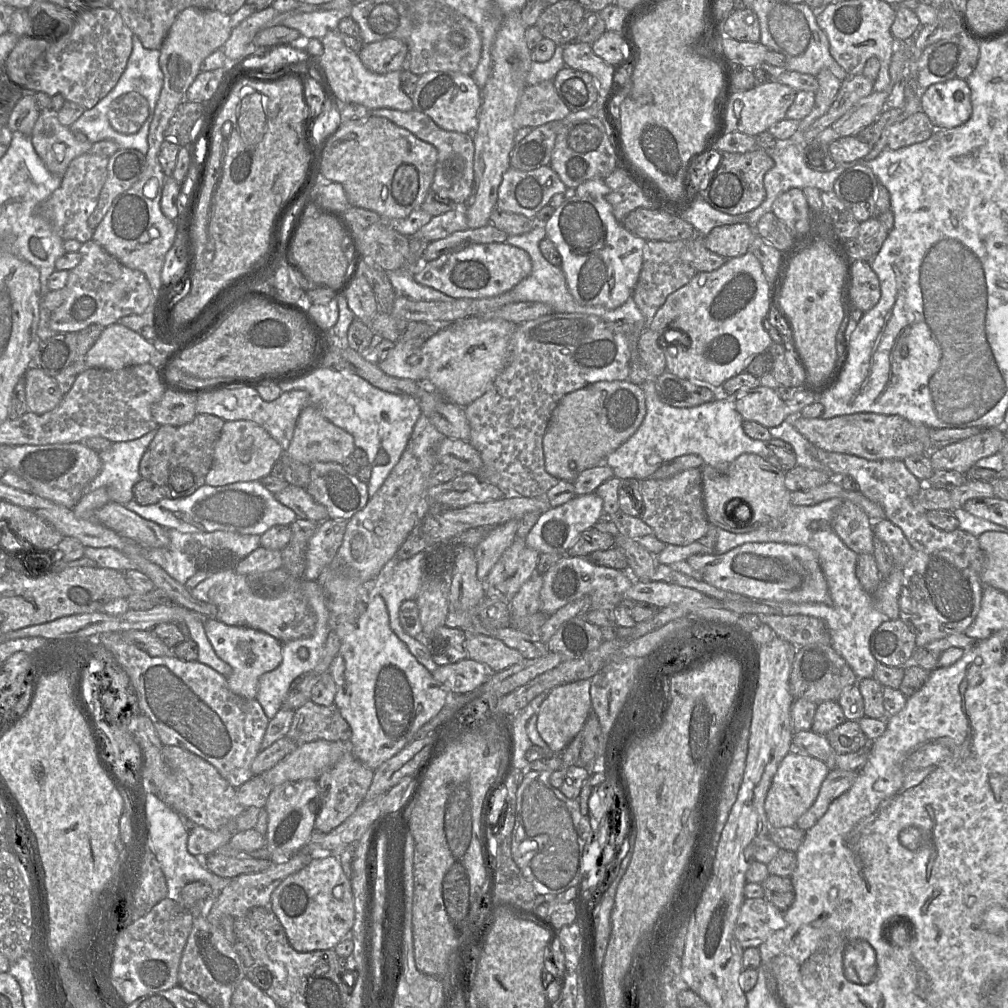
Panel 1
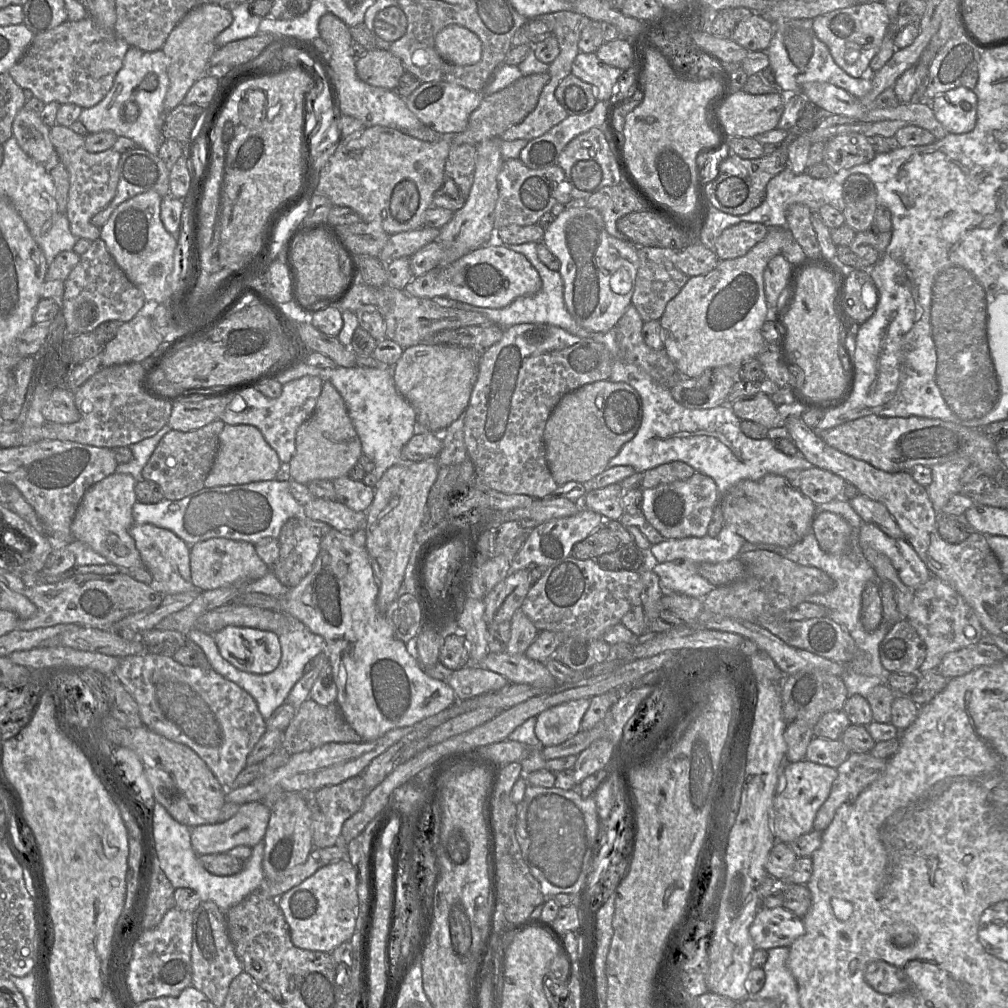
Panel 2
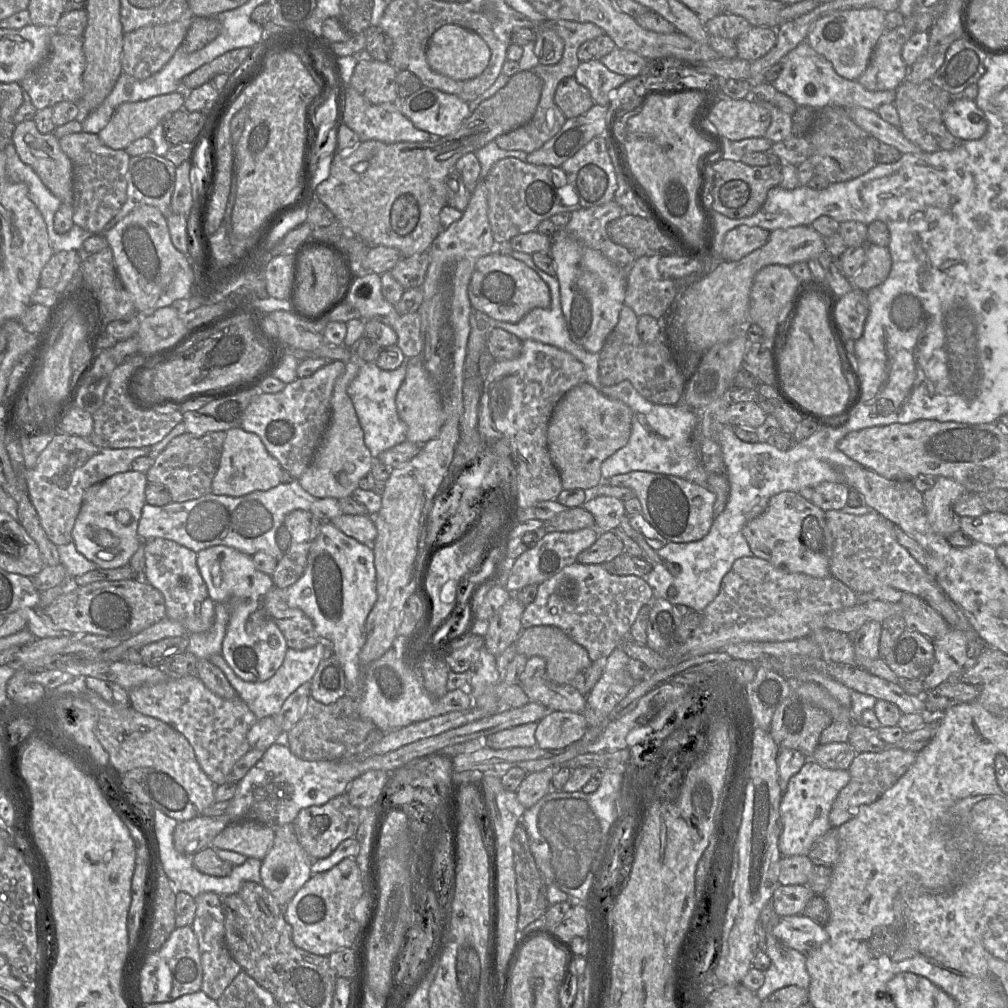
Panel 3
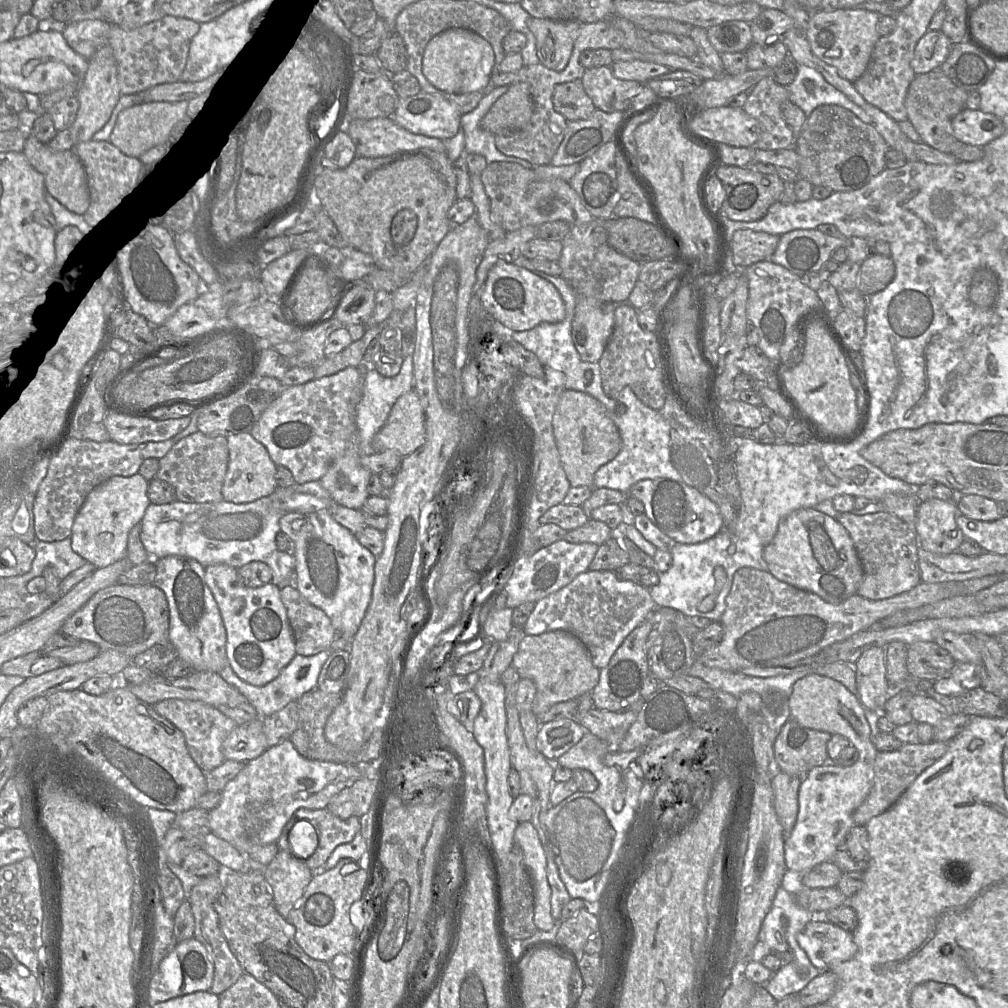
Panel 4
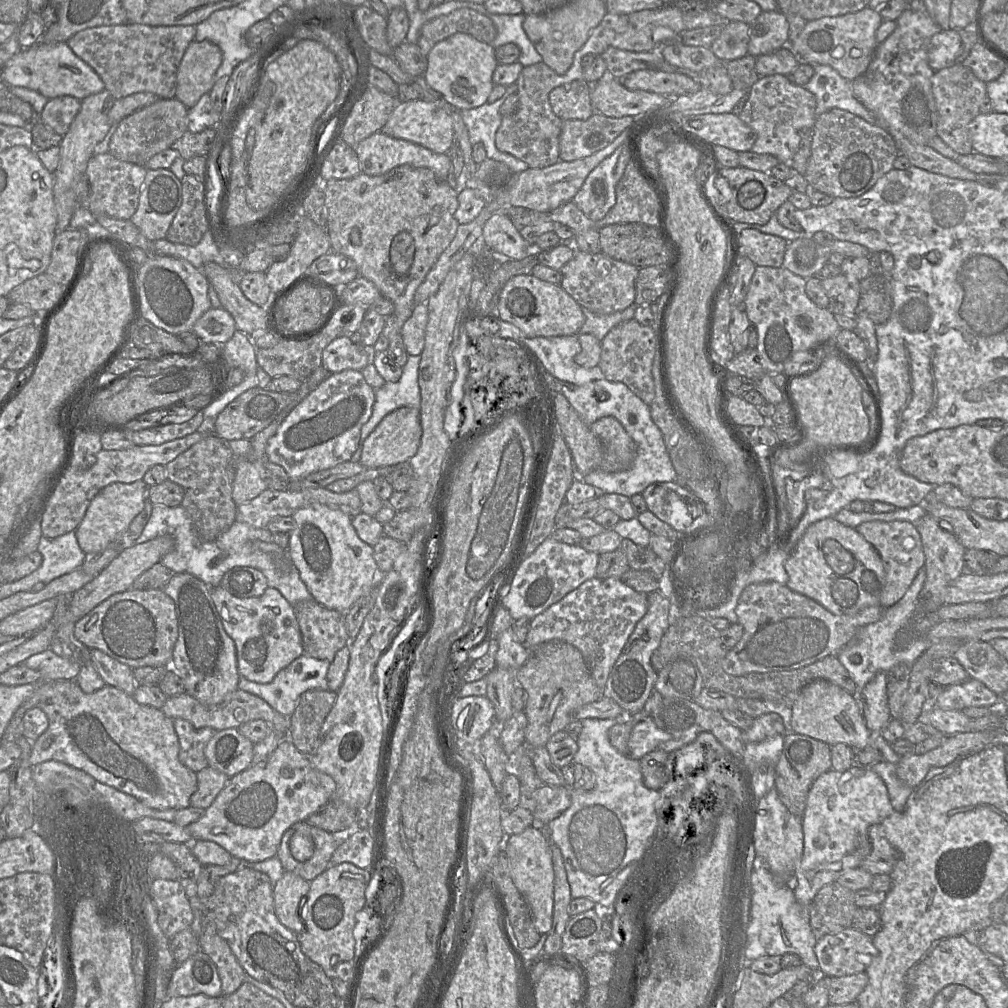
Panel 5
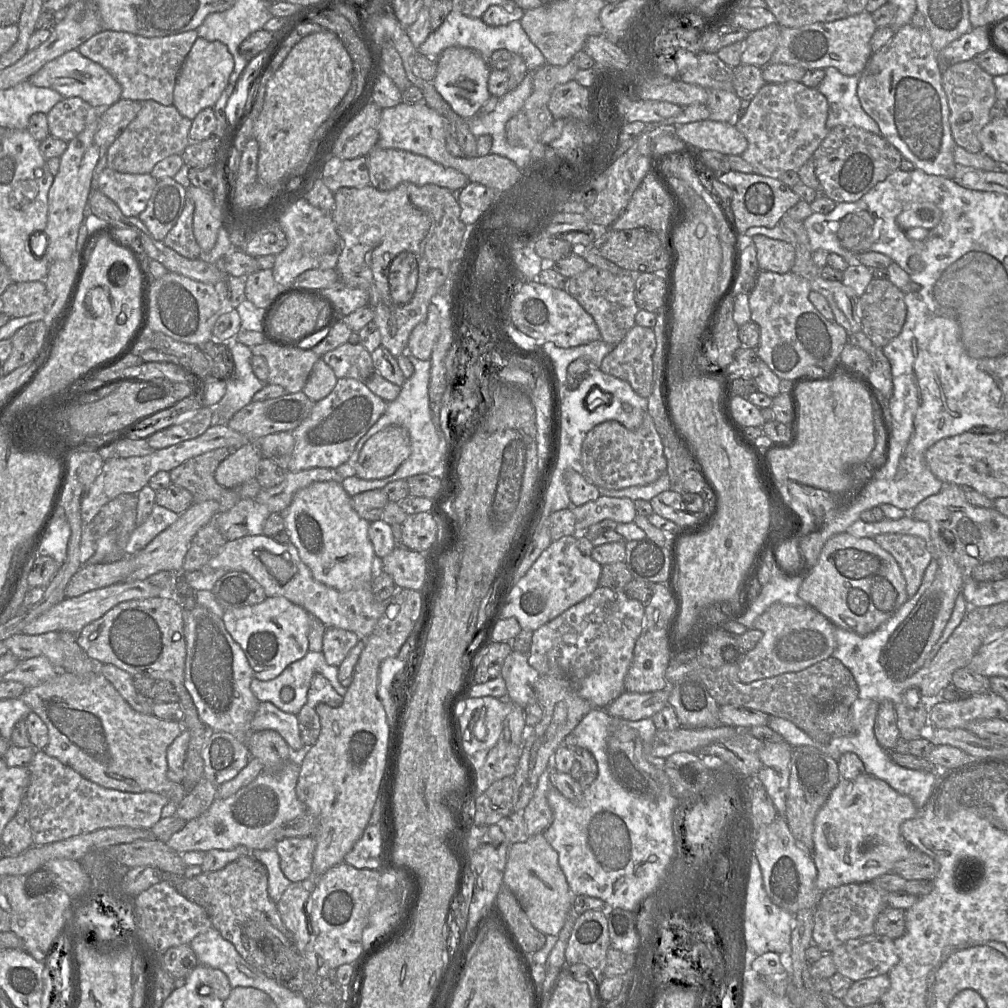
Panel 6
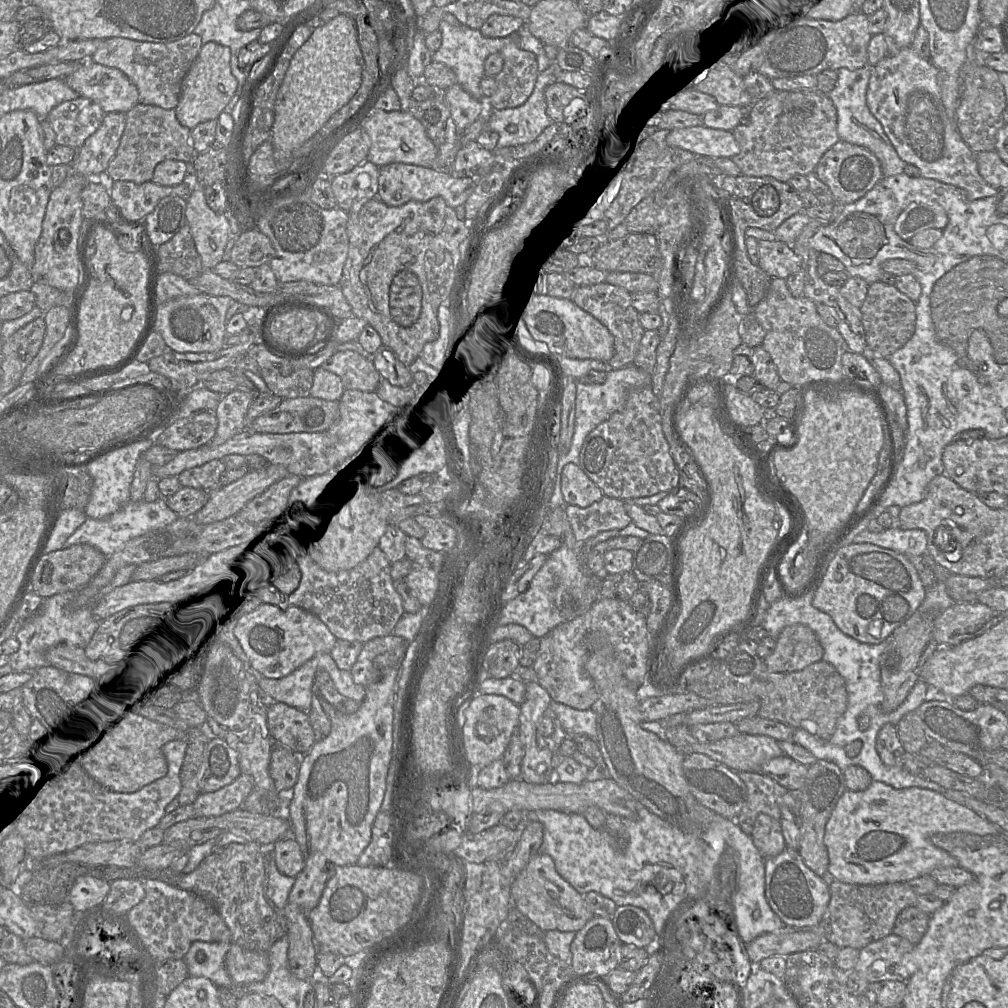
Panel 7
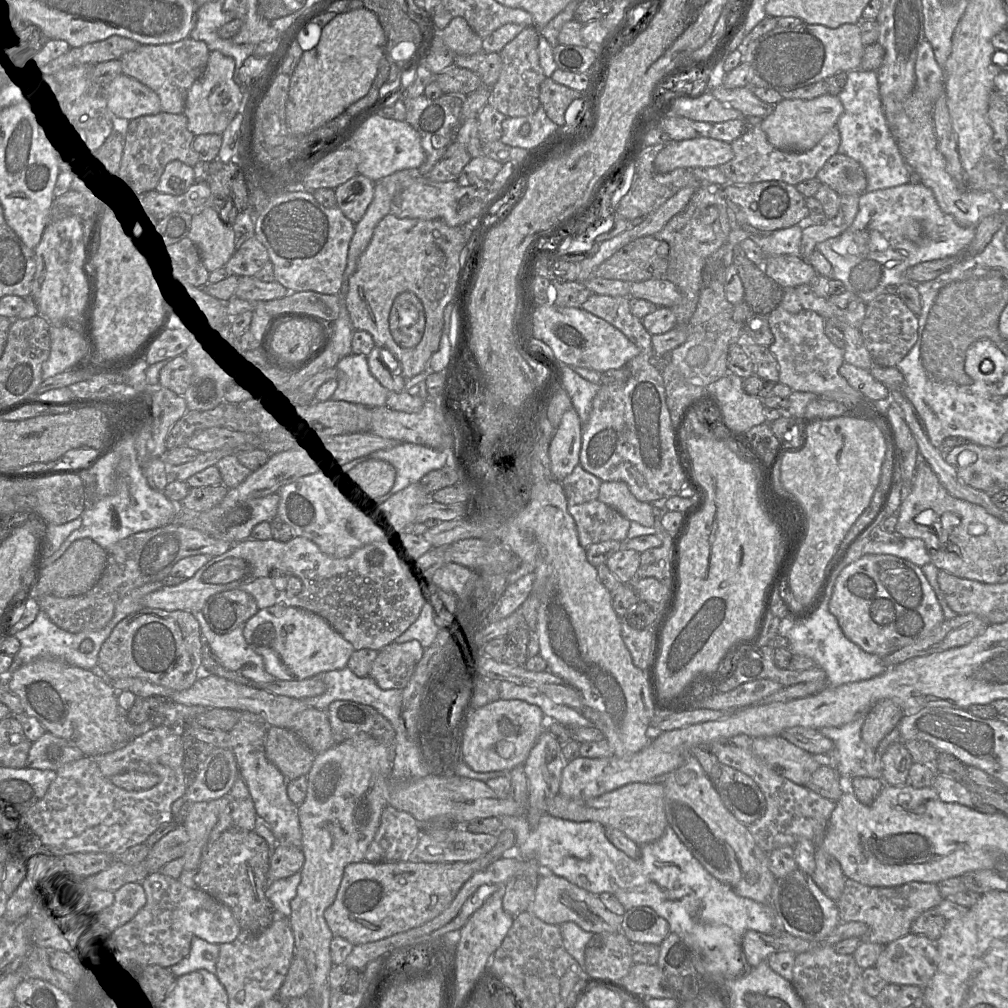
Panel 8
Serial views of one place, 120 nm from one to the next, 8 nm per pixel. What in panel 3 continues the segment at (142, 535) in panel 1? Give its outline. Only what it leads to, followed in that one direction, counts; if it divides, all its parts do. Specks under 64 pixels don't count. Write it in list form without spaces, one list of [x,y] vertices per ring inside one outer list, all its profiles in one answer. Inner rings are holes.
[[[164,538],[142,542],[145,553],[144,579],[162,593],[166,604],[166,616],[180,622],[188,635],[208,631],[214,622],[215,602],[210,598],[197,567],[197,553]]]

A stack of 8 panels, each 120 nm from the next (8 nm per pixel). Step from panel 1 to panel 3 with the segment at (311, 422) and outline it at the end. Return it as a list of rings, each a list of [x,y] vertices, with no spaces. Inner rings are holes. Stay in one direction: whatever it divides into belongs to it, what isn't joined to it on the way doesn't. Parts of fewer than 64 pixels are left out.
[[[353,361],[345,363],[345,371],[333,388],[331,421],[314,454],[307,470],[297,480],[301,487],[315,498],[335,498],[352,496],[359,487],[360,479],[371,471],[372,459],[364,442],[364,433],[359,423],[351,398],[347,393],[349,384],[357,376],[359,366]]]

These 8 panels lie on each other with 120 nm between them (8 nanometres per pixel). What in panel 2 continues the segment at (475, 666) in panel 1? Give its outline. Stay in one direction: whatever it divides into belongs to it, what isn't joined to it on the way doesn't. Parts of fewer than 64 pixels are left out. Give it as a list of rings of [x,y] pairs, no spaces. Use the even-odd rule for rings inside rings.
[[[470,665],[454,670],[444,682],[454,690],[457,700],[497,692],[510,683],[503,675]]]

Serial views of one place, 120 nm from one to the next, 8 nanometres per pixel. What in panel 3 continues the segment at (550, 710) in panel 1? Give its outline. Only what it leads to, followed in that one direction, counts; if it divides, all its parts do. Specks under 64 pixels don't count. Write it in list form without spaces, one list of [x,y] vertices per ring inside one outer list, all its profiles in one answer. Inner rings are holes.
[[[551,710],[538,721],[535,739],[542,749],[560,749],[580,740],[587,729],[582,713]]]

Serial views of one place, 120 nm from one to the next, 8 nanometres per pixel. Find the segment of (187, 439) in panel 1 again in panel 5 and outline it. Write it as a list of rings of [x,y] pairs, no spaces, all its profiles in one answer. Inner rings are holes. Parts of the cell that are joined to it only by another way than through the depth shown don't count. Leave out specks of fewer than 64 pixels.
[[[216,435],[205,436],[165,465],[167,479],[184,489],[181,506],[189,513],[201,541],[214,541],[236,521],[237,506],[232,498],[235,458],[229,441]]]

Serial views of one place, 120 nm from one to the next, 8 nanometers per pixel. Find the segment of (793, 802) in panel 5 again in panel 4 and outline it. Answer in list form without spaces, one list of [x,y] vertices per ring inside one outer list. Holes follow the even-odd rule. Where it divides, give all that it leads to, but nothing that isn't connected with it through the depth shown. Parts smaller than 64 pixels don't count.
[[[790,717],[774,743],[778,769],[803,778],[812,768],[829,764],[832,762],[827,754],[830,738],[830,733],[806,728]]]

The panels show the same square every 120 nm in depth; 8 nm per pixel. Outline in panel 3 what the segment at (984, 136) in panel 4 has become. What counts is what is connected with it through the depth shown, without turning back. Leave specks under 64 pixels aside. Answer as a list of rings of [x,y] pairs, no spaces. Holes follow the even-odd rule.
[[[954,96],[947,106],[943,124],[954,137],[963,141],[981,138],[988,127],[986,116],[975,101],[962,96]]]

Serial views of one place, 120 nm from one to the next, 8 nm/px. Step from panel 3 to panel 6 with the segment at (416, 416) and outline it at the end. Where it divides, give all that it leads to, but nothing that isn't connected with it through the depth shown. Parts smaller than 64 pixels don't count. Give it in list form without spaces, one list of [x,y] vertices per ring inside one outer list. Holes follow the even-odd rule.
[[[390,425],[374,434],[363,446],[356,463],[356,476],[377,480],[393,475],[411,454],[408,431]]]

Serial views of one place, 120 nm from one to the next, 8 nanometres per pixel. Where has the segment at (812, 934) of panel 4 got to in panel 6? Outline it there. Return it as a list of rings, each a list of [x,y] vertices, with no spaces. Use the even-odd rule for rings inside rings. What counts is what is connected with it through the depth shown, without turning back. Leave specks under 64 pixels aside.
[[[877,934],[849,940],[830,954],[837,973],[853,982],[888,975],[899,962],[894,940]]]

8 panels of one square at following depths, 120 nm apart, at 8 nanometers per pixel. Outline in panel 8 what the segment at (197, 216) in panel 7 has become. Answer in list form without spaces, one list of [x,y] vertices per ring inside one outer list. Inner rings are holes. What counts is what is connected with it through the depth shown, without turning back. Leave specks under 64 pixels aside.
[[[211,206],[192,216],[188,238],[197,246],[204,265],[209,272],[224,267],[236,251],[236,237],[232,227],[224,223]]]

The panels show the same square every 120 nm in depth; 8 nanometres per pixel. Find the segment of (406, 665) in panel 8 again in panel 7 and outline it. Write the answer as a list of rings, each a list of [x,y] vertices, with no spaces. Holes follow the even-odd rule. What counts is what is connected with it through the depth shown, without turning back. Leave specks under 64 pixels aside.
[[[394,634],[367,641],[350,670],[353,681],[367,687],[379,681],[389,670],[400,668],[409,644]]]

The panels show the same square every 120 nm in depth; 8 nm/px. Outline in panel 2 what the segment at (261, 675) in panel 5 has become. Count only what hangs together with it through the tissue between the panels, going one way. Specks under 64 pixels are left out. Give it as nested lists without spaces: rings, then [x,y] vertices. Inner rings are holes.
[[[211,538],[190,545],[191,580],[201,591],[214,590],[241,581],[264,577],[270,568],[261,560],[255,545],[227,538]],[[226,626],[213,634],[222,657],[241,671],[267,674],[274,671],[282,657],[279,636],[271,631],[242,626]]]

